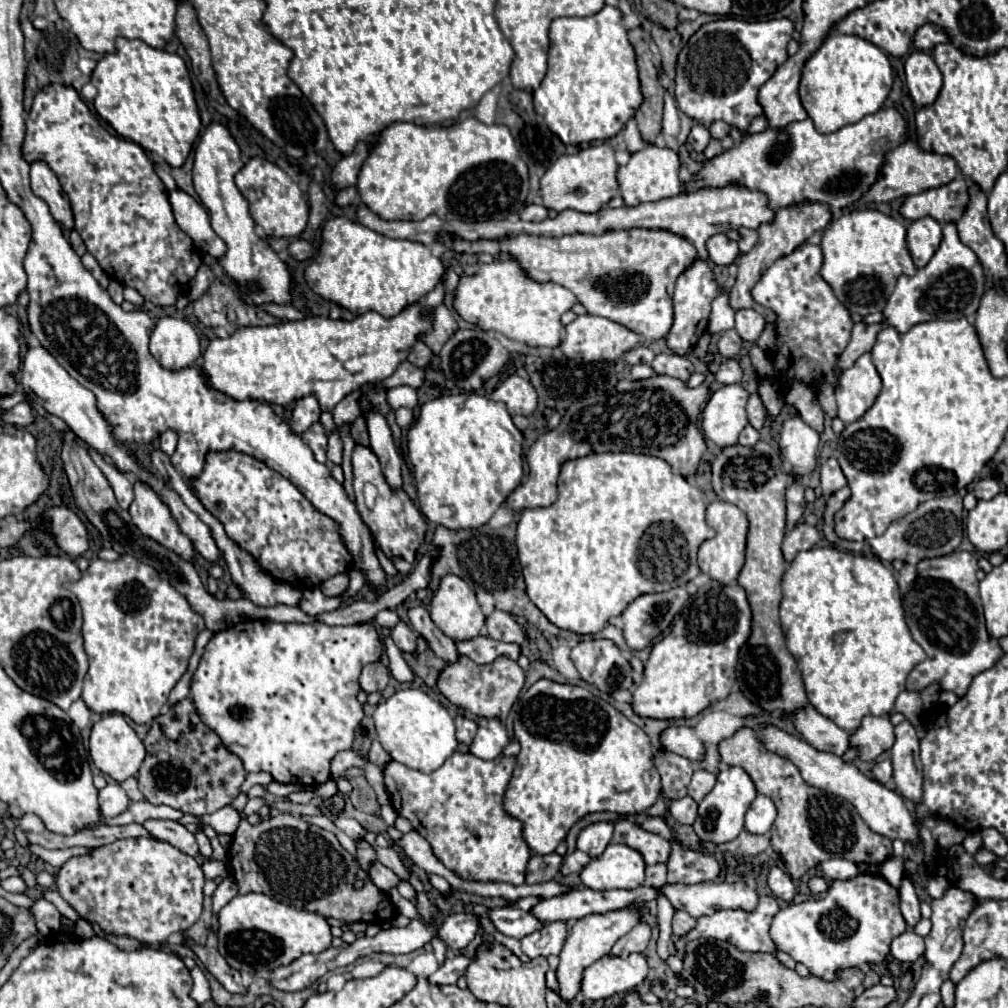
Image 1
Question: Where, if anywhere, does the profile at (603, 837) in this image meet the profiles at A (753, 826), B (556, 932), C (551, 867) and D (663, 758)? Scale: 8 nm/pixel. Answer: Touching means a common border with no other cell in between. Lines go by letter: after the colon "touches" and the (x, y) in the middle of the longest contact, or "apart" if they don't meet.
A: apart
B: apart
C: apart
D: apart

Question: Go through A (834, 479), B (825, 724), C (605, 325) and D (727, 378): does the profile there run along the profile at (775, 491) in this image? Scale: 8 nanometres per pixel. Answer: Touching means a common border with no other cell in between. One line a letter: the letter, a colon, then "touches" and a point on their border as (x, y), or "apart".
A: apart
B: touches (799, 709)
C: apart
D: apart

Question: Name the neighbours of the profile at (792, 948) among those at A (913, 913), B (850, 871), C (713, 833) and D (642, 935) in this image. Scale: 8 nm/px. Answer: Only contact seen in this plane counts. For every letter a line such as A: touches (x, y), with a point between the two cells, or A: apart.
A: touches (901, 910)
B: touches (846, 879)
C: apart
D: apart

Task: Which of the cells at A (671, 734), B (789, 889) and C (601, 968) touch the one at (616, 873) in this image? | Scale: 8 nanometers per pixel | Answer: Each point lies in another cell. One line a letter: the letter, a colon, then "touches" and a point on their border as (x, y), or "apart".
A: apart
B: apart
C: apart

